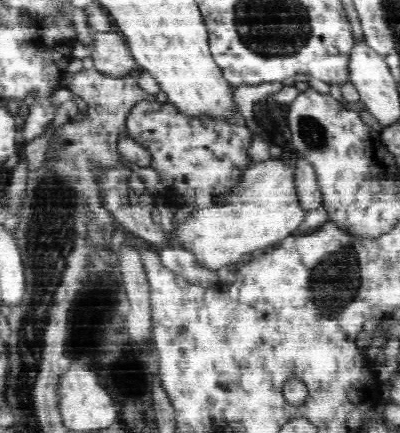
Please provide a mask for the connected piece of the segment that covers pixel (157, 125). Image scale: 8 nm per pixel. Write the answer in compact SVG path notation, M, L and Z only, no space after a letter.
M147 102L137 104L131 112L127 128L131 138L146 148L153 157L151 168L160 175L168 191L177 190L184 206L194 208L211 205L217 197L239 181L239 175L251 166L248 148L253 140L244 118L238 117L233 125L221 125L208 119L188 120L171 102Z

